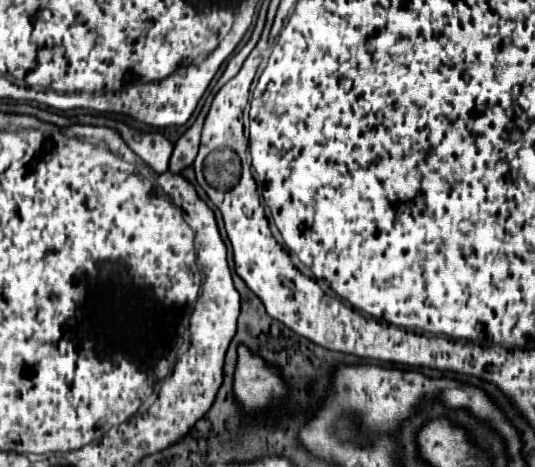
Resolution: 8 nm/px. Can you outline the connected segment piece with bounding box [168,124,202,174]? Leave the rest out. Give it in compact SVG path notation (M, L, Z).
M192 124L176 142L172 158L170 158L170 172L172 174L182 174L184 168L192 166L196 154L198 154L198 144L200 144L200 130L202 124Z

